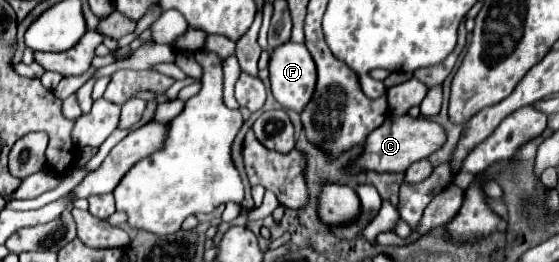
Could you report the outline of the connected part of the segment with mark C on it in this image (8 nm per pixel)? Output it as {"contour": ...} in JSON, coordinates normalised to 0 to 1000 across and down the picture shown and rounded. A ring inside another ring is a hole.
{"contour":[[[701,439],[694,447],[673,500],[658,515],[658,538],[651,553],[651,592],[637,622],[633,653],[726,653],[737,622],[755,615],[769,599],[776,576],[784,576],[798,546],[798,500],[787,469],[773,454],[737,454],[733,439]]]}

